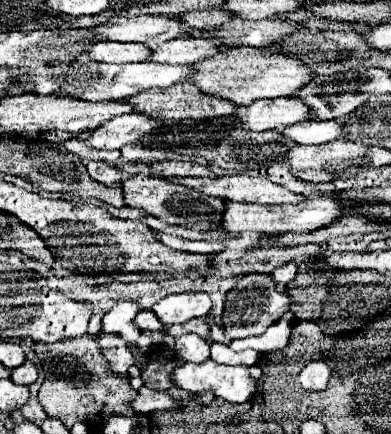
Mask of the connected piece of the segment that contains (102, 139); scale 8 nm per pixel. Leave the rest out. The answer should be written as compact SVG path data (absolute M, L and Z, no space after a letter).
M128 113L94 129L86 143L94 149L118 149L122 145L136 143L162 127L164 121L150 121L150 117L142 117L142 113Z

